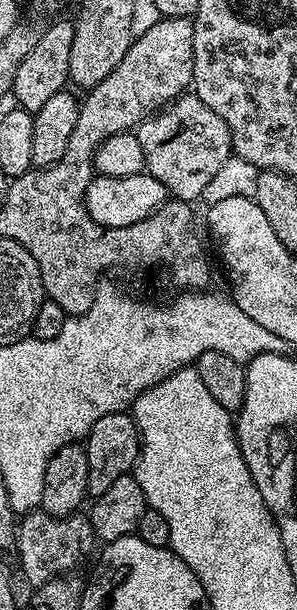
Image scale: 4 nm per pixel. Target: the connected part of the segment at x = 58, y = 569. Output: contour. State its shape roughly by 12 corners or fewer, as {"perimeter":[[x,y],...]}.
{"perimeter":[[39,507],[16,525],[18,561],[34,587],[96,545],[86,515]]}

